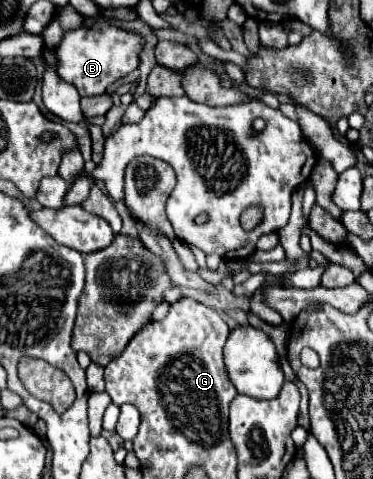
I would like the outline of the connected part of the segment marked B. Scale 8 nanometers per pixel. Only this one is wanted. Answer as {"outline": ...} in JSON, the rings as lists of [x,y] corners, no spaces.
{"outline":[[[96,22],[92,26],[82,24],[74,30],[66,30],[54,52],[58,60],[58,76],[76,86],[80,96],[98,96],[104,94],[110,84],[118,82],[140,66],[142,50],[144,38],[138,32],[124,30],[108,22]]]}

